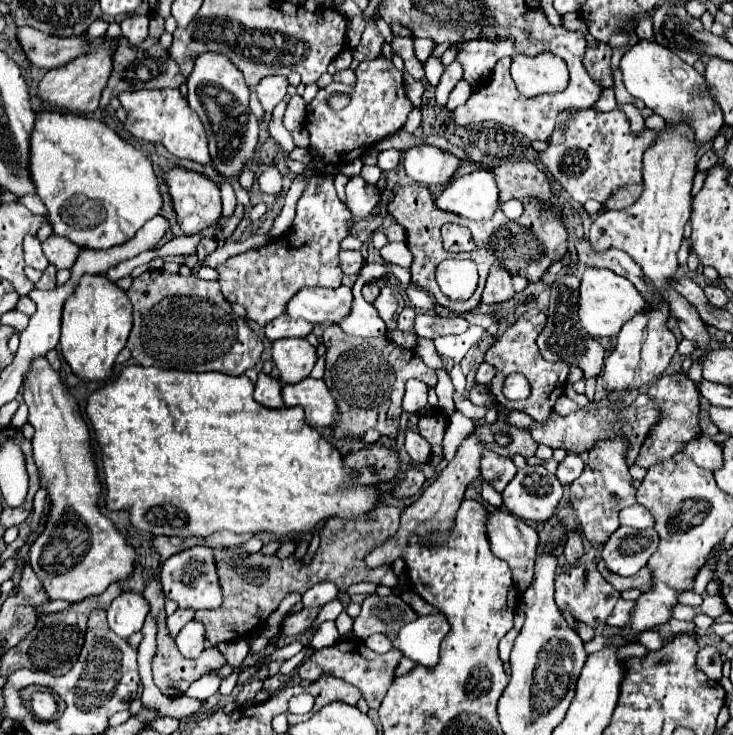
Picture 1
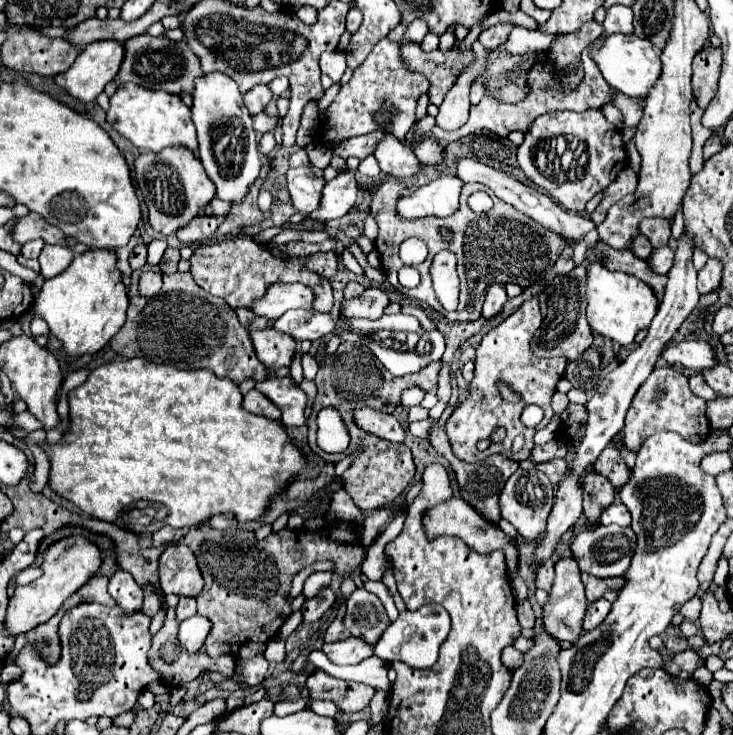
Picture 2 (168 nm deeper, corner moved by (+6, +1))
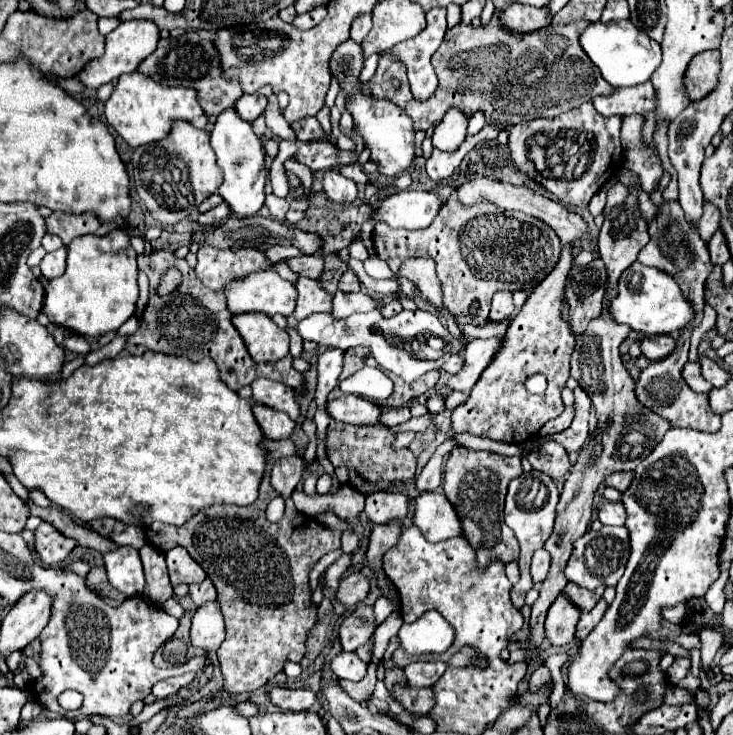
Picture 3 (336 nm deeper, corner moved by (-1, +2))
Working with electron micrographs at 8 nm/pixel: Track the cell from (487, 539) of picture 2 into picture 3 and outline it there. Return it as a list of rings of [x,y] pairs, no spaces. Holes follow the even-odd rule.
[[[419,493],[415,495],[413,525],[417,525],[429,543],[439,543],[461,535],[461,525],[453,505],[449,505],[443,493]]]

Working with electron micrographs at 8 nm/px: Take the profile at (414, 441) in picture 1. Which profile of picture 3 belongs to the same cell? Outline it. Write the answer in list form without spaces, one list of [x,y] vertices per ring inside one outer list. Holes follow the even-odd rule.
[[[343,395],[339,399],[327,401],[325,411],[331,419],[351,425],[377,425],[381,413],[381,409],[375,403],[355,395]]]

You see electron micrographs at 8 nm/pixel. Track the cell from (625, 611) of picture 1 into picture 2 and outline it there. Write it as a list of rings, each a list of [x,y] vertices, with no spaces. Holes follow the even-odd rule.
[[[600,598],[598,602],[592,602],[588,606],[588,612],[586,612],[586,618],[584,618],[584,630],[594,630],[596,626],[600,626],[606,620],[610,610],[612,610],[612,604],[604,598]]]

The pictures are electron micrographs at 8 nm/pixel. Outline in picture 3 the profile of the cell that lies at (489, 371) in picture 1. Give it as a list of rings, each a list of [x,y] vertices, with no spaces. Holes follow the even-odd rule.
[[[458,354],[451,355],[442,366],[443,370],[452,375],[454,375],[455,373],[459,373],[459,371],[461,371],[462,368],[463,368],[463,357]]]

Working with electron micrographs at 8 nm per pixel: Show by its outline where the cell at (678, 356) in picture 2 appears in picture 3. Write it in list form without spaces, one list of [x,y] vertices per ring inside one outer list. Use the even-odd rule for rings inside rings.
[[[641,337],[639,345],[649,361],[659,361],[675,349],[675,341],[671,337]]]

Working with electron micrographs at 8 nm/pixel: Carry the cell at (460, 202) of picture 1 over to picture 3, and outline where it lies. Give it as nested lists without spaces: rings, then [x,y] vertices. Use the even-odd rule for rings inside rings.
[[[397,191],[383,199],[375,213],[361,225],[357,239],[366,247],[369,255],[375,248],[371,236],[377,221],[385,221],[391,229],[425,229],[439,213],[441,203],[435,193],[429,191]]]

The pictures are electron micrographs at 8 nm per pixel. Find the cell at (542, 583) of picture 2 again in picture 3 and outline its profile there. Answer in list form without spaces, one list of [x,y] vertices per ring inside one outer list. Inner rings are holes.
[[[537,549],[531,559],[533,583],[541,583],[547,577],[547,571],[549,571],[549,553],[545,553],[545,549]]]

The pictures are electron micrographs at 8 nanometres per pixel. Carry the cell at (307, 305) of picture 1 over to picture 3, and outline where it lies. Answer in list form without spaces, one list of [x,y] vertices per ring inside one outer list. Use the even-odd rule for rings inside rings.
[[[267,269],[231,281],[225,287],[225,299],[231,313],[261,311],[269,317],[275,313],[289,317],[295,309],[297,291],[289,281],[279,277],[277,271]]]

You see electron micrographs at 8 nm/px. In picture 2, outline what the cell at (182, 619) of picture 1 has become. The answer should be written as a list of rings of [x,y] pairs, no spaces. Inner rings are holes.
[[[180,598],[178,606],[176,606],[176,620],[182,622],[194,614],[196,614],[196,600],[194,598]]]

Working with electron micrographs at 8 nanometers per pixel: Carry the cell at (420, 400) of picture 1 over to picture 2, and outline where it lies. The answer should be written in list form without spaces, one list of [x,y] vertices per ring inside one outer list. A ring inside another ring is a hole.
[[[418,386],[406,388],[406,390],[402,392],[402,406],[412,408],[412,406],[420,404],[420,402],[422,402],[422,398],[424,398],[424,390],[422,390],[422,388],[418,388]]]

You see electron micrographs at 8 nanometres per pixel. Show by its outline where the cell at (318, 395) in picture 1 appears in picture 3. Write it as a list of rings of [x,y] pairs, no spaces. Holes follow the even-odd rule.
[[[263,377],[257,379],[257,381],[253,381],[251,389],[253,389],[251,399],[255,403],[261,403],[261,405],[271,407],[275,411],[283,411],[291,419],[297,421],[297,417],[299,417],[299,405],[297,405],[293,389],[289,389],[287,385],[277,383],[277,381],[263,379]]]

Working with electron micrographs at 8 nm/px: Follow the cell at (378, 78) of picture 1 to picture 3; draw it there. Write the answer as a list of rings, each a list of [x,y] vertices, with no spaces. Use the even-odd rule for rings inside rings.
[[[435,7],[427,13],[427,27],[409,41],[393,47],[393,55],[407,65],[407,75],[411,83],[413,97],[425,101],[437,89],[437,77],[431,65],[431,55],[439,49],[443,35],[447,31],[445,9]]]

